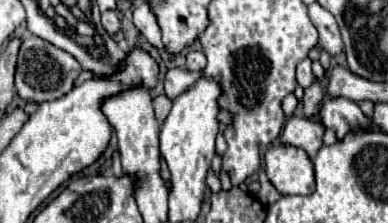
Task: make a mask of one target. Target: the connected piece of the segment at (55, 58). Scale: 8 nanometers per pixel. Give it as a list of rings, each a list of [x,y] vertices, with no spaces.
[[[32,35],[32,37],[26,37],[20,47],[18,65],[16,65],[16,89],[18,89],[18,95],[30,103],[54,101],[58,97],[64,97],[74,87],[74,81],[80,73],[82,73],[82,67],[70,53]]]

